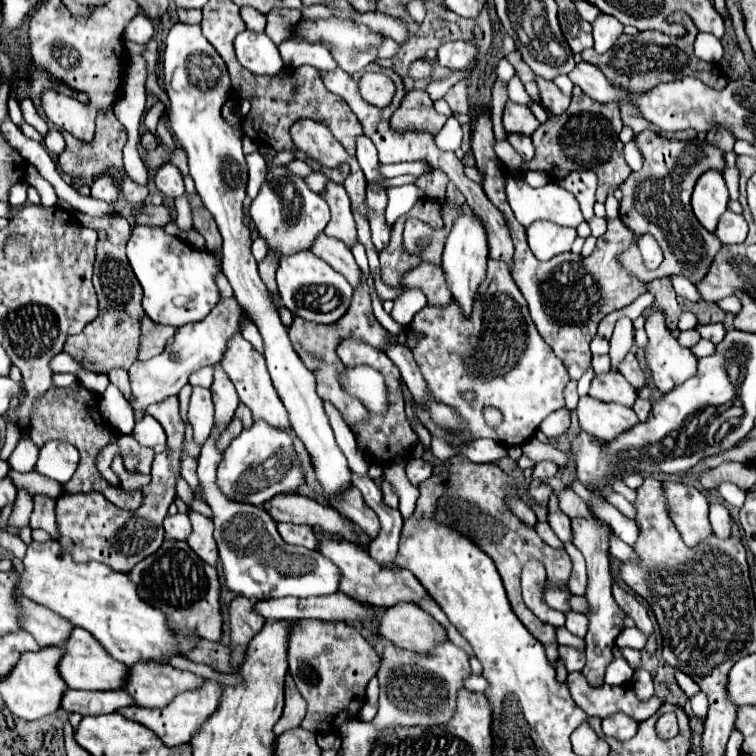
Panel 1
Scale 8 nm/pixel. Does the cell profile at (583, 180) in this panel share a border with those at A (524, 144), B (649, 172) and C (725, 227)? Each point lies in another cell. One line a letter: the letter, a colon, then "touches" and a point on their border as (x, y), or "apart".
A: apart
B: apart
C: apart

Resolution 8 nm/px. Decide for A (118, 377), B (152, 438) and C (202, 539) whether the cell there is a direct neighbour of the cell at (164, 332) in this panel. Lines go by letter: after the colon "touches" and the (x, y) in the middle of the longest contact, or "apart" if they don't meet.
A: apart
B: apart
C: apart

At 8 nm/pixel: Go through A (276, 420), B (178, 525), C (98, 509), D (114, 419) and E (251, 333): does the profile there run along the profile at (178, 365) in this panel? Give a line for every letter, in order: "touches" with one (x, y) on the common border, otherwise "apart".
A: touches (226, 345)
B: apart
C: touches (160, 401)
D: touches (132, 410)
E: touches (239, 322)

